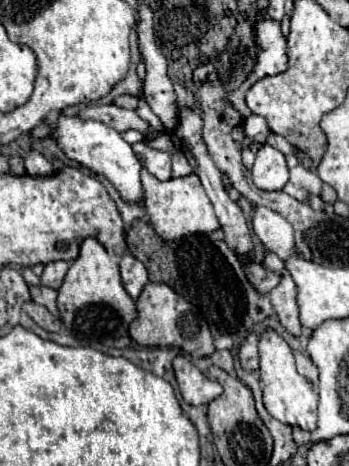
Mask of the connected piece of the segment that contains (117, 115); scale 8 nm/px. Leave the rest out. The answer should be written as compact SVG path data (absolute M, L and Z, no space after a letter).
M94 105L94 107L86 107L78 115L84 117L84 119L96 119L100 123L106 123L108 127L112 127L118 133L128 131L128 129L136 129L142 135L148 135L150 133L148 121L144 121L136 111L122 109L122 107L116 107L116 105Z

